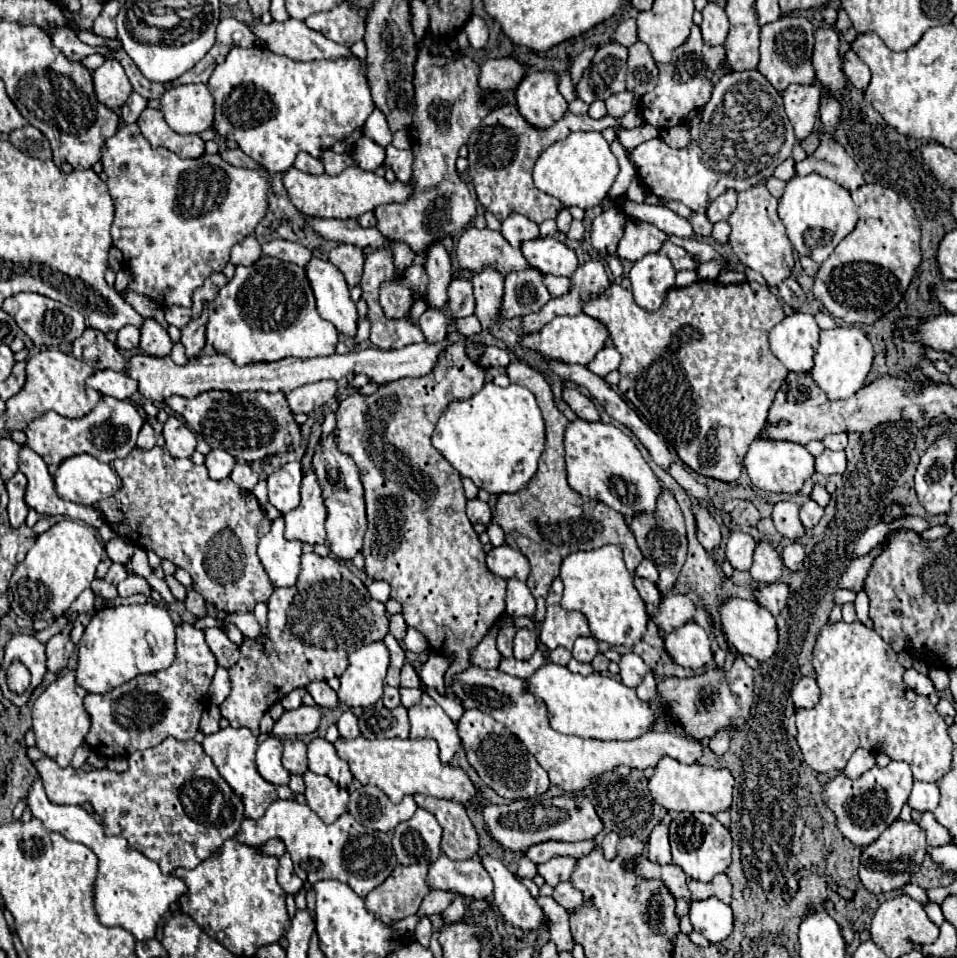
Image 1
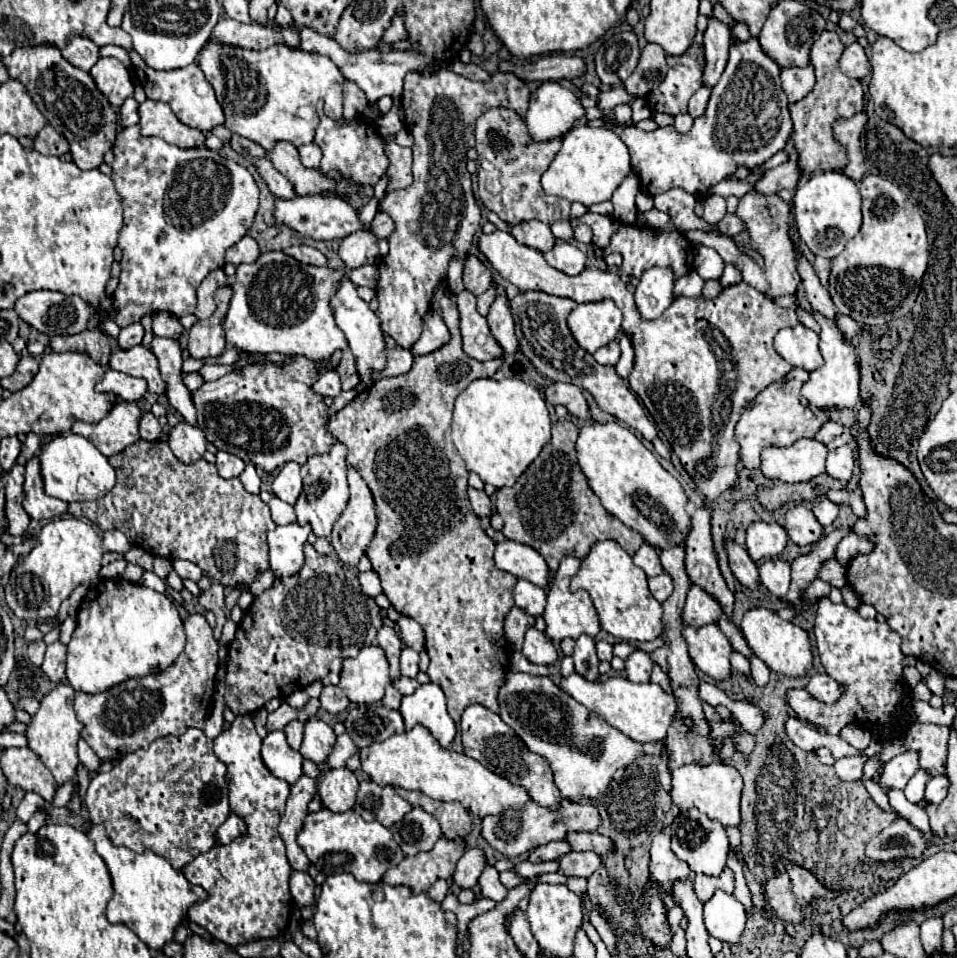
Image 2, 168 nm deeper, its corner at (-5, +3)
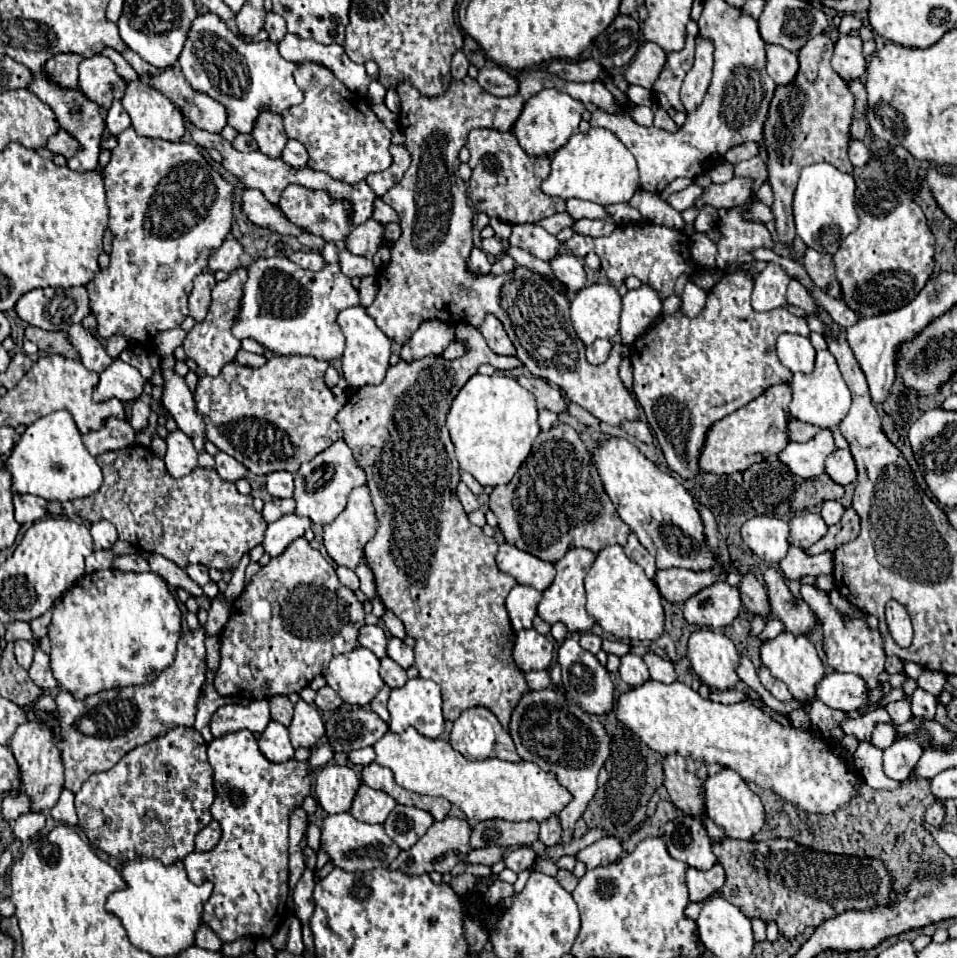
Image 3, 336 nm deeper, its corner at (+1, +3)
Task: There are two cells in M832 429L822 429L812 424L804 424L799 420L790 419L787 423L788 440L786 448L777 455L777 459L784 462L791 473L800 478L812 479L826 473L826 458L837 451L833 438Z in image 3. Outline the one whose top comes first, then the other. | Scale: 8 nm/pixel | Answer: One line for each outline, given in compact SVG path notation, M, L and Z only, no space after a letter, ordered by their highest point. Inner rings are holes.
M790 419L787 423L788 440L791 442L804 443L814 438L822 428L812 426L812 424L804 424L799 420Z
M821 429L814 438L804 443L788 442L777 459L800 478L812 479L826 473L826 458L837 451L831 431Z

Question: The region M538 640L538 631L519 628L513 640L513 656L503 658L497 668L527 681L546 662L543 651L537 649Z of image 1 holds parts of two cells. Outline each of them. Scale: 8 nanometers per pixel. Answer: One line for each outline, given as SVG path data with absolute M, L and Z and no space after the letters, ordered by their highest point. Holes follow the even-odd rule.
M519 628L513 640L513 656L517 660L527 661L537 651L538 631Z
M538 650L534 652L534 655L527 660L517 660L514 656L510 658L503 658L500 666L497 668L507 675L513 675L515 677L520 677L526 681L529 679L529 676L532 676L533 672L538 670L546 662L545 655L543 651Z

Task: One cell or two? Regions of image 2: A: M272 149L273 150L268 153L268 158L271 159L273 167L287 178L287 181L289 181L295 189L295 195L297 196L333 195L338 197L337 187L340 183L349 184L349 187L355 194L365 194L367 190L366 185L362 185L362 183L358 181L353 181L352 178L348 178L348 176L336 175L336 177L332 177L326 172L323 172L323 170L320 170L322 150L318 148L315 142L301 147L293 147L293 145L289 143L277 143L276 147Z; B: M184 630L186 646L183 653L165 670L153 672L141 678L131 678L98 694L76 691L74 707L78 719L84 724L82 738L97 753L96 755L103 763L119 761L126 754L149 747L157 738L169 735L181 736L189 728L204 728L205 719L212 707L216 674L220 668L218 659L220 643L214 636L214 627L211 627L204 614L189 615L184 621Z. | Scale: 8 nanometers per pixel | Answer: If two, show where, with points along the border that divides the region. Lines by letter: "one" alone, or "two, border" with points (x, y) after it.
A: two, border (298, 147), (297, 151), (300, 161), (309, 168), (319, 169)
B: one

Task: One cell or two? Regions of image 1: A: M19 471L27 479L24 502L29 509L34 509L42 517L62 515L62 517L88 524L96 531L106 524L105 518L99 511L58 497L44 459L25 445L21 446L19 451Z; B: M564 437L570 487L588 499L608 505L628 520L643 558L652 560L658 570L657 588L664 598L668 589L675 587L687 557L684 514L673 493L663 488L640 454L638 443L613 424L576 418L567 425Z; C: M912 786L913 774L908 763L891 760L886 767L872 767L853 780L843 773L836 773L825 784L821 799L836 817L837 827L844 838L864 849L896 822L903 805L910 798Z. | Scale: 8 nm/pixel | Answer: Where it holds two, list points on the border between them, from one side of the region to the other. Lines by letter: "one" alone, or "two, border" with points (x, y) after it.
A: one
B: two, border (664, 489), (656, 500), (654, 512), (638, 514), (628, 521)
C: one

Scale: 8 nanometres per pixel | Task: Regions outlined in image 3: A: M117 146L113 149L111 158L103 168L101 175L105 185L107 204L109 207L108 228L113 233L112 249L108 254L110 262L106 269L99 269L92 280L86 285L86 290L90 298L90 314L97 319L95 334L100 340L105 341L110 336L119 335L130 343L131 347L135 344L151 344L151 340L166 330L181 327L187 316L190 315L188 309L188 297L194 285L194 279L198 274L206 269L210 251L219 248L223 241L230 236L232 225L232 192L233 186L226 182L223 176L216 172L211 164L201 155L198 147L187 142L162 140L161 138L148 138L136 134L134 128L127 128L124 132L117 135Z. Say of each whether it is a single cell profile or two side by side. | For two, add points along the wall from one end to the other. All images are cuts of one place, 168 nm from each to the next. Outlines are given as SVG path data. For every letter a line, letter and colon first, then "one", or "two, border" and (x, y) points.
A: one

